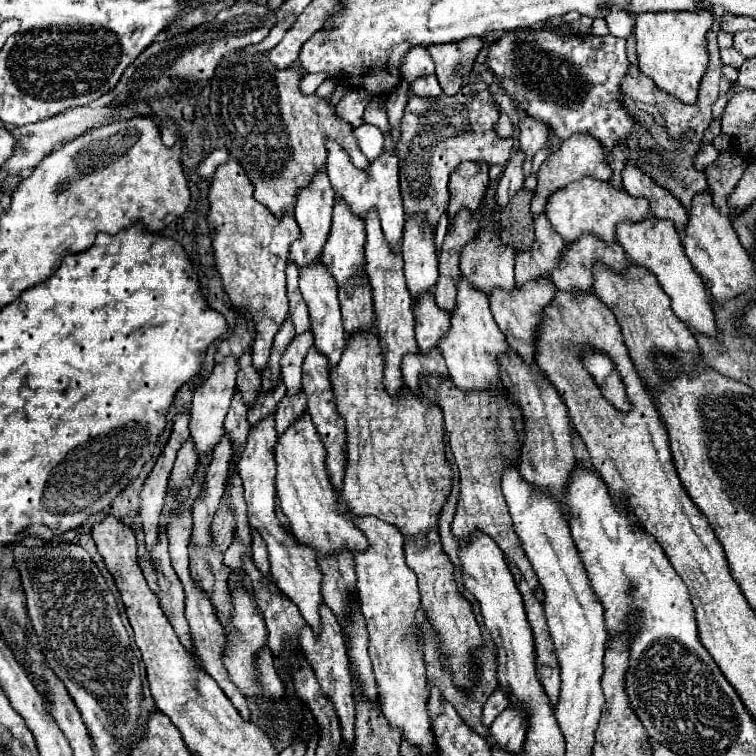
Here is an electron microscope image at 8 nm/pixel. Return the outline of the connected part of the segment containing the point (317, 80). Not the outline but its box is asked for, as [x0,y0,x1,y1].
[301,73,325,95]

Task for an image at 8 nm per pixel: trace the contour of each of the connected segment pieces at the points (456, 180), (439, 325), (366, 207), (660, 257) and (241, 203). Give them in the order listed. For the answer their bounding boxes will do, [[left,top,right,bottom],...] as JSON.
[[449,163,489,225],[415,297,451,355],[327,141,405,253],[617,217,717,337],[209,157,301,373]]

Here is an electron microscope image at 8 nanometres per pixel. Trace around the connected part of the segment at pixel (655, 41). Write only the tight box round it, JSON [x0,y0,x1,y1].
[635,11,711,105]

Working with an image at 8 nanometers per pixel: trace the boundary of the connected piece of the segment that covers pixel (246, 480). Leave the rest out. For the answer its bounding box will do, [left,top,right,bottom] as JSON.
[237,417,321,625]

